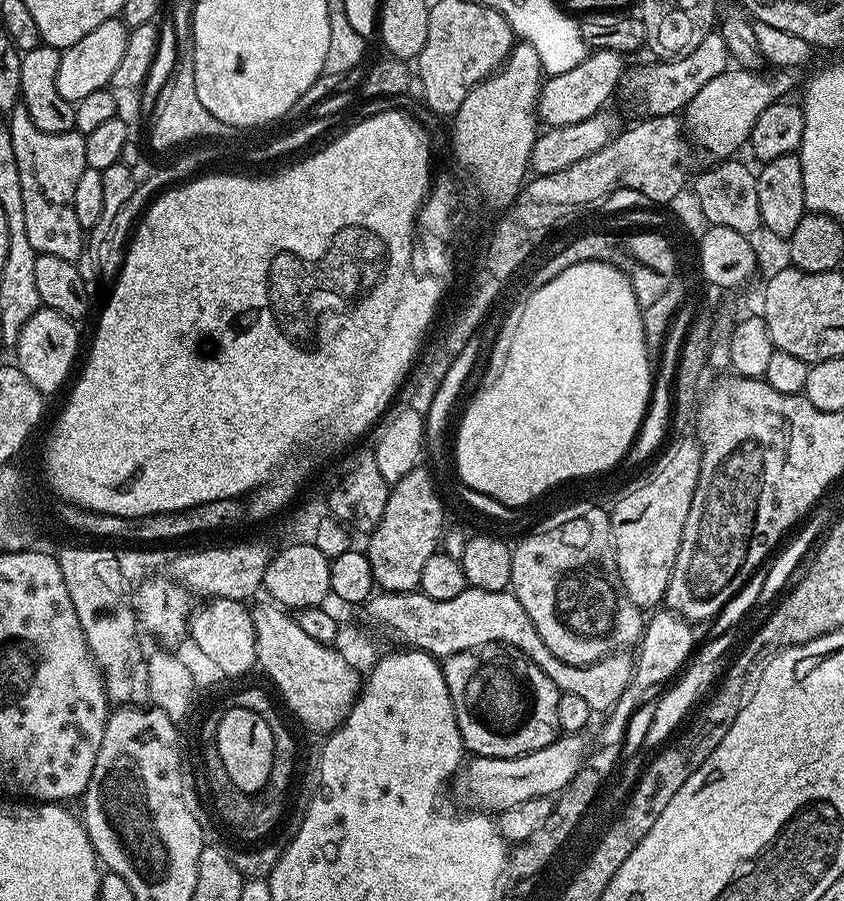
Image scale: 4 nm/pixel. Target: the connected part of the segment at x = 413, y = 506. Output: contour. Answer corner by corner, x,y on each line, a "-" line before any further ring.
418,466
398,483
391,485
386,514
367,537
366,551
370,570
374,570
376,588
386,592
414,592
419,589
422,569
427,560
441,547
446,531
444,504
432,485
433,473

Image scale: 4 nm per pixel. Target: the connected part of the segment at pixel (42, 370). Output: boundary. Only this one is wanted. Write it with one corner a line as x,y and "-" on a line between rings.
43,306
30,317
26,326
22,326
18,342
14,345
14,363
39,392
51,394
58,391
64,383
69,383
73,375
72,363
75,362
76,351
80,348
80,336
76,333
76,328
73,321

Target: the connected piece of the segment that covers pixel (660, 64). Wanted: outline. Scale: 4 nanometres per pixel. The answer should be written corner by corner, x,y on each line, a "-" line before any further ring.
710,31
701,44
685,56
675,60
659,60
652,64
640,64
637,68
629,67
625,71
623,83
628,84
628,92
646,110
648,116
676,116
683,113
684,107
718,74
729,71
730,57
726,42
719,31

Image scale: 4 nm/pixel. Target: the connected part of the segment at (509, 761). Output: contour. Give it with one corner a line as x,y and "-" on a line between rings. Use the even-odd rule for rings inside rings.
584,732
561,734
554,742
550,742
550,746
542,746
542,750
534,750
530,754
514,758
472,756
454,777
455,799
465,809
499,814
510,810
510,806
530,802
536,796
555,797
563,792
574,774
585,767
584,755
588,752
586,737

